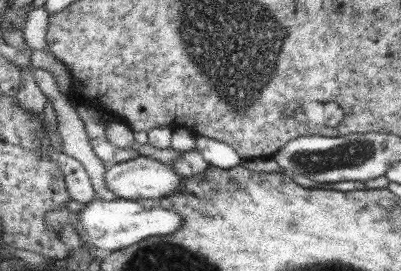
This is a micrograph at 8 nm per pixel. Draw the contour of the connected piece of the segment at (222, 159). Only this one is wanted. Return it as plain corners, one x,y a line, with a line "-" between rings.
206,136
197,137
197,154
203,157
203,160
215,166
215,168
229,170
241,164
241,156
234,151
234,147
228,144
206,138

